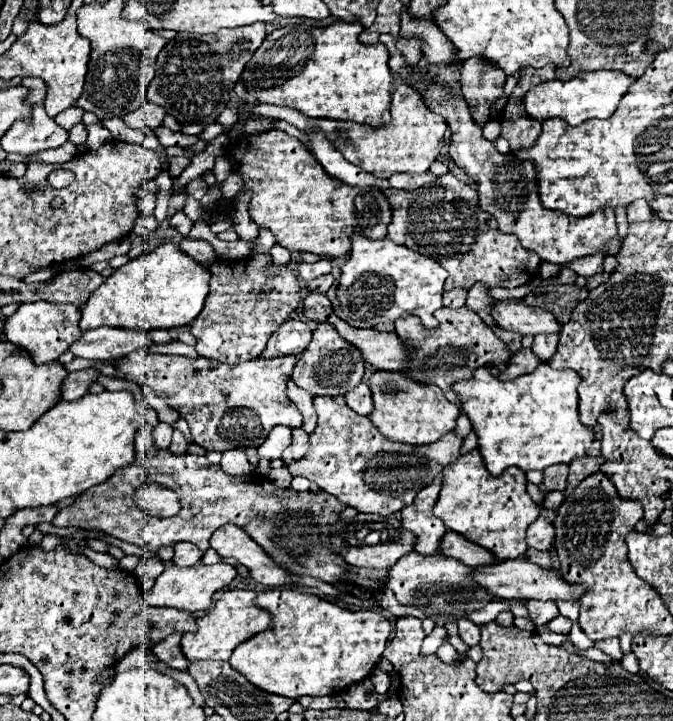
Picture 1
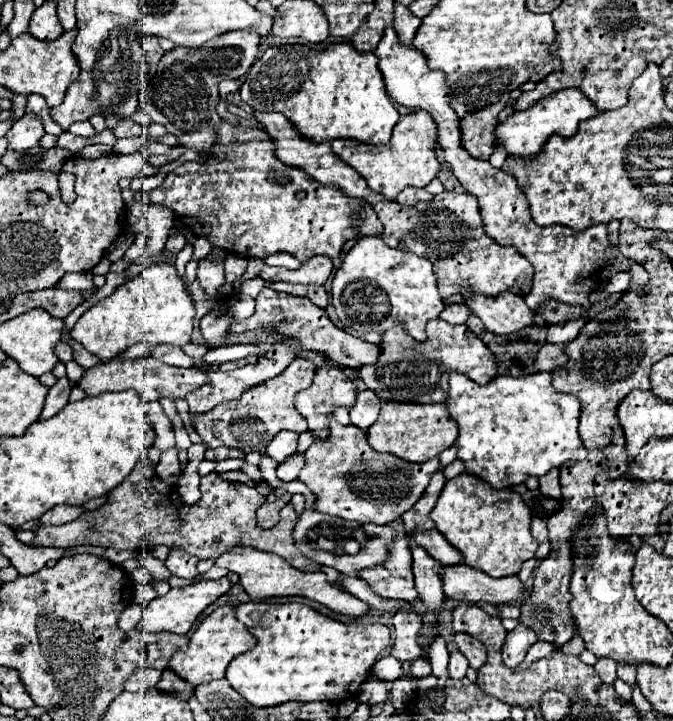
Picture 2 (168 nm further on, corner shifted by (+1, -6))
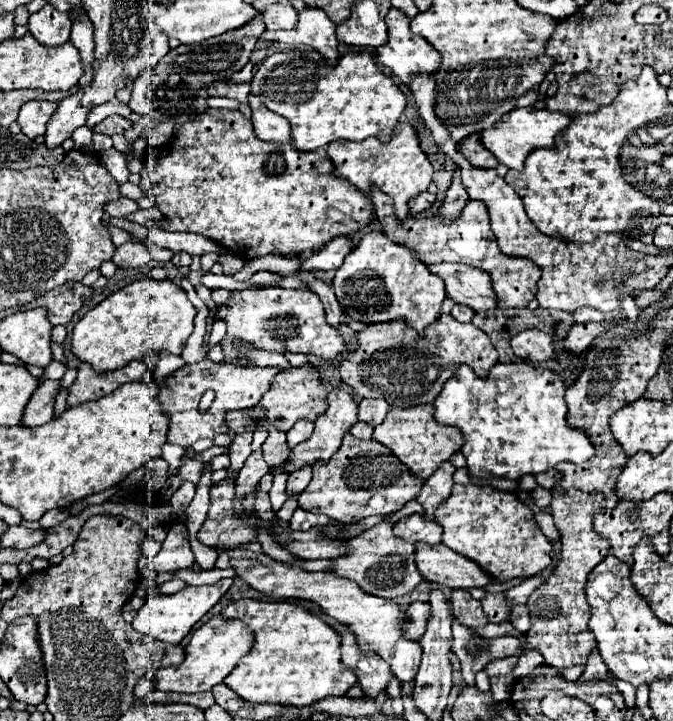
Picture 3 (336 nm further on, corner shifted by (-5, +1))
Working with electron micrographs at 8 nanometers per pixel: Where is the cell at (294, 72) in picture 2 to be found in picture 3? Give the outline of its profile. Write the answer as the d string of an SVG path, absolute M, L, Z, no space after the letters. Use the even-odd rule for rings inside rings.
M308 47L278 51L262 61L250 87L250 93L260 97L270 111L290 121L298 151L316 151L336 139L364 141L366 137L378 137L388 143L406 107L404 93L378 69L368 51L350 51L336 65L330 65L318 51Z

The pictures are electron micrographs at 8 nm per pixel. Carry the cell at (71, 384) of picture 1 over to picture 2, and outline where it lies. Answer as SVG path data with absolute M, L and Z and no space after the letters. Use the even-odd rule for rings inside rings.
M62 378L58 380L46 394L46 402L44 402L44 410L40 412L38 420L48 420L52 416L56 416L66 404L68 404L68 396L70 396L70 380Z

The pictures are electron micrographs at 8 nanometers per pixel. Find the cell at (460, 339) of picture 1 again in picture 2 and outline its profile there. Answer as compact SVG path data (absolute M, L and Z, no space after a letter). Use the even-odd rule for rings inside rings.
M440 318L428 322L430 332L426 342L416 342L404 332L402 326L390 328L382 334L380 354L384 356L384 378L362 378L368 390L384 402L416 402L416 404L444 404L448 392L450 372L466 374L478 384L488 384L496 376L496 360L492 364L480 364L472 360L472 332L464 332L464 326L452 326ZM444 324L444 330L440 330Z

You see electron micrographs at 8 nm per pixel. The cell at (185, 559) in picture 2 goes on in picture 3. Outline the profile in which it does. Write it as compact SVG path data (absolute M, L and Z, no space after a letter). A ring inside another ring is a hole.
M178 523L170 527L160 553L148 562L147 567L155 571L176 571L192 565L194 565L194 553L188 543L188 531L184 523Z

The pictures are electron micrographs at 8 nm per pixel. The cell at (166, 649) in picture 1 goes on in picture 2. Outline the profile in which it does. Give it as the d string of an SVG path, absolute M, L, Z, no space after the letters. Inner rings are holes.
M164 670L162 680L156 684L158 692L168 692L168 694L176 694L182 700L188 700L190 696L194 696L194 690L188 682L180 680L176 674L172 674L172 670Z

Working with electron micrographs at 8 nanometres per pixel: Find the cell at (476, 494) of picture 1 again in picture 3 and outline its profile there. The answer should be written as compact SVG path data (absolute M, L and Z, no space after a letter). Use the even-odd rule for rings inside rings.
M454 485L452 495L438 505L434 521L444 529L444 545L476 561L500 583L514 577L532 577L552 563L552 543L538 529L532 509L514 493L490 485Z

